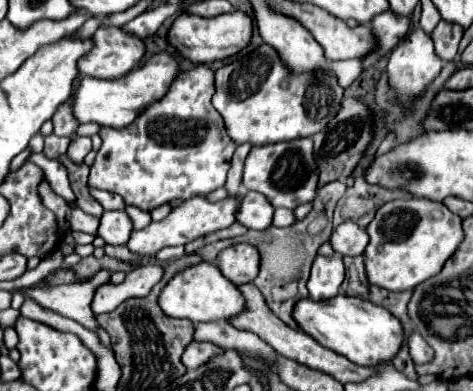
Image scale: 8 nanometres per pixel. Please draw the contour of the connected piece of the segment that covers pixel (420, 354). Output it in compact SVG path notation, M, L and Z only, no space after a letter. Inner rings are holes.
M414 332L410 338L408 338L408 346L410 346L410 352L412 352L412 360L416 364L426 364L428 360L432 360L432 348L428 348L428 342L424 342L424 338Z

